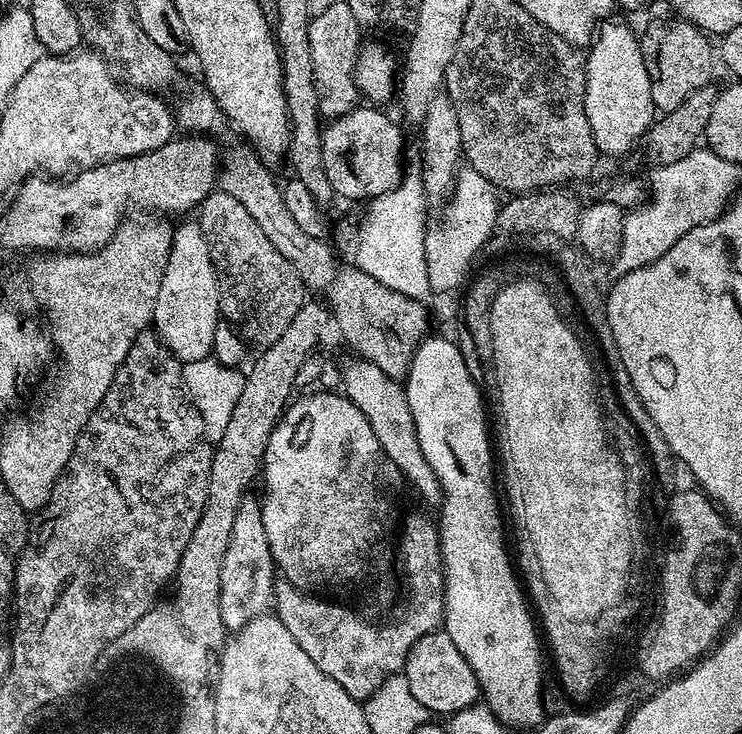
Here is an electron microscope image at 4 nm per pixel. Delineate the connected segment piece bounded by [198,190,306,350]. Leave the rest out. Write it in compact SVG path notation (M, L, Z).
M213 190L211 194L200 203L198 209L198 223L202 234L206 238L206 246L210 250L212 265L216 271L216 281L220 291L220 314L227 323L231 324L249 345L257 344L257 349L269 348L286 331L286 326L294 319L294 314L306 302L306 289L302 278L274 250L274 242L266 238L266 234L254 222L254 218L242 206L242 202L237 202L235 198L230 198L230 194L219 190Z

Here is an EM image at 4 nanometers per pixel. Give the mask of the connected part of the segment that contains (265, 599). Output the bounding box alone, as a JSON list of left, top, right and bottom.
[219,493,276,632]

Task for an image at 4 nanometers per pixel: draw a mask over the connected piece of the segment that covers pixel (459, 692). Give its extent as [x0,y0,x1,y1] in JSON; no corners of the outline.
[402,630,482,714]

